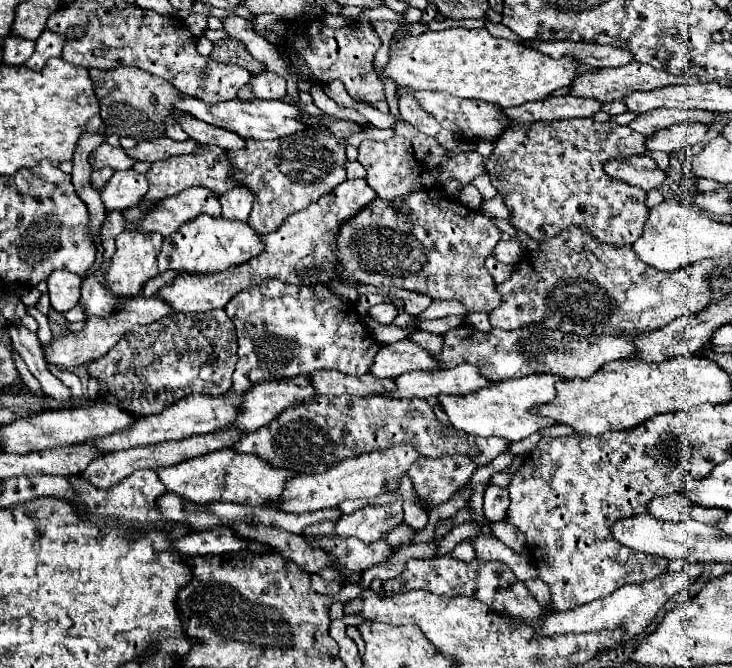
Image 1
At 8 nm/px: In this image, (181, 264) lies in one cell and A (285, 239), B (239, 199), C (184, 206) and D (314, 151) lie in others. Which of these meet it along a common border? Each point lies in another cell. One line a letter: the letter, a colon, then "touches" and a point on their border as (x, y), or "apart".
A: touches (230, 267)
B: touches (233, 219)
C: touches (189, 220)
D: touches (252, 229)

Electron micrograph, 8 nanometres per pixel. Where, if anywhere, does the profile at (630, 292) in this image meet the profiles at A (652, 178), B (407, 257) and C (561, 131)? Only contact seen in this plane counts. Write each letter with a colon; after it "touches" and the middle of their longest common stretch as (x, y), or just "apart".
A: apart
B: touches (501, 300)
C: touches (590, 232)

